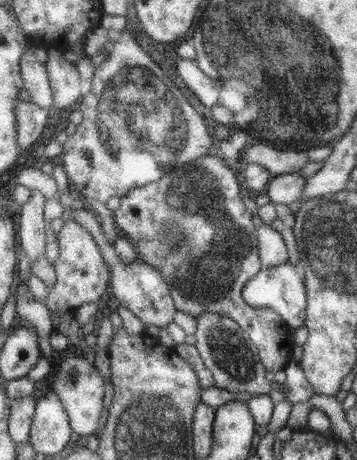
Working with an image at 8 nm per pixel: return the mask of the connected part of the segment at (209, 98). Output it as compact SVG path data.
M179 57L176 60L177 73L181 77L187 87L195 93L200 102L206 108L211 108L217 104L219 95L221 94L221 82L211 80L197 67L196 60L189 60Z

